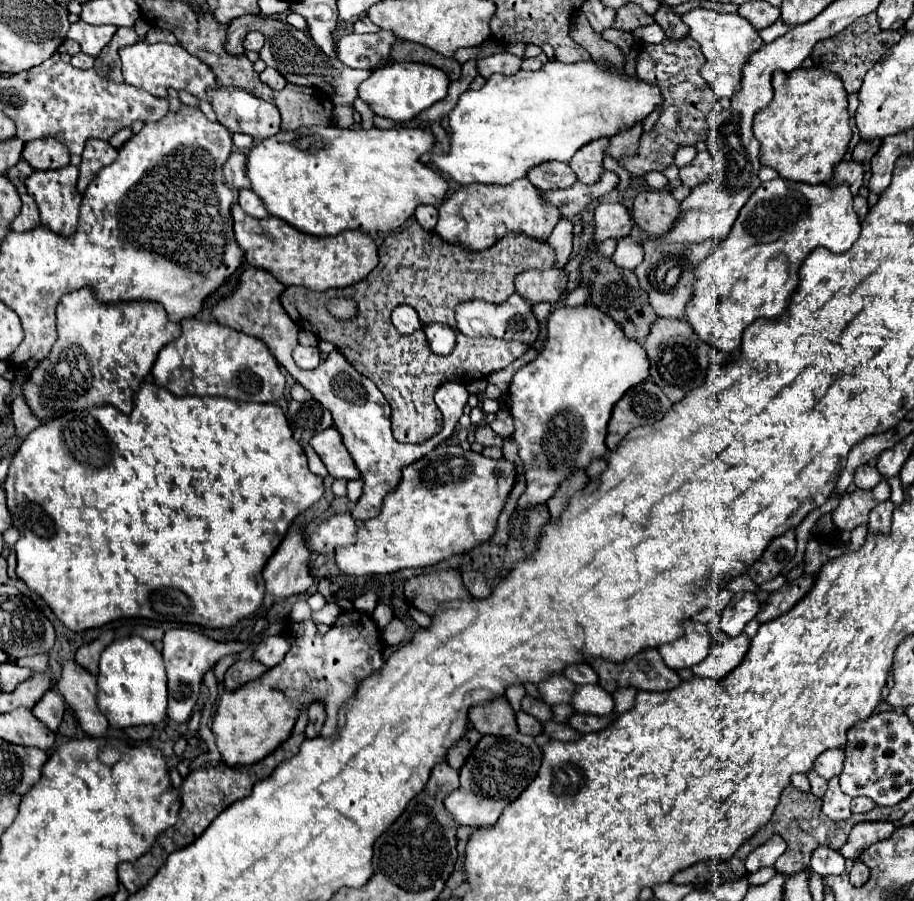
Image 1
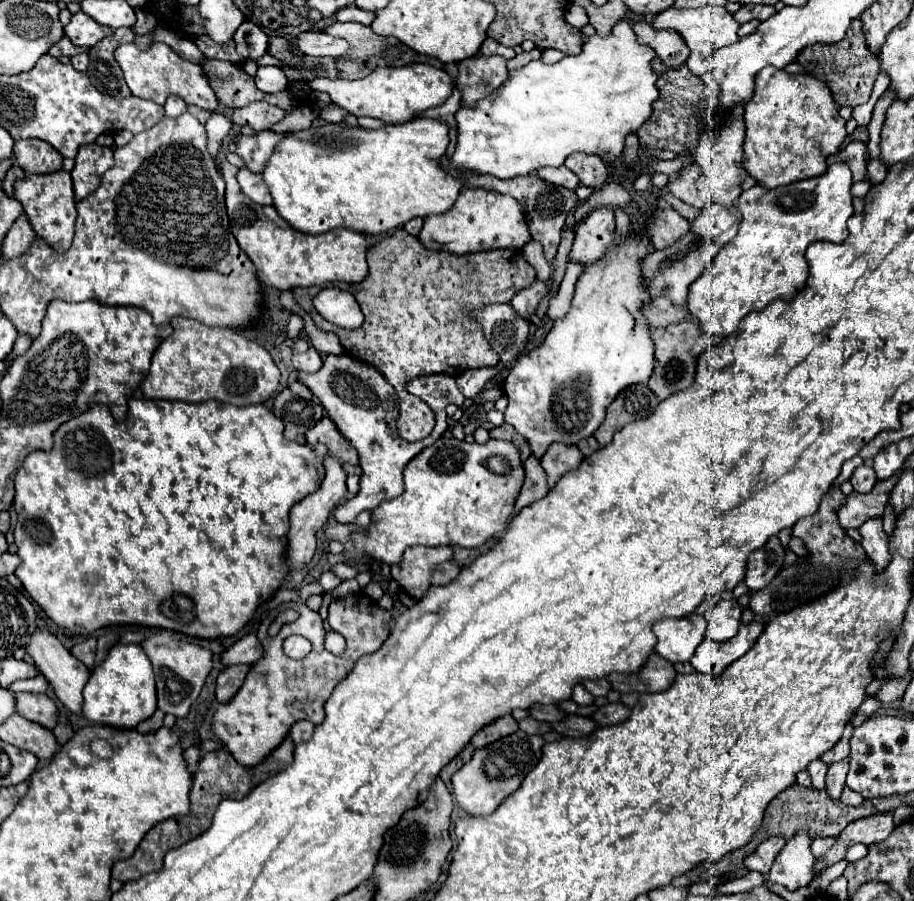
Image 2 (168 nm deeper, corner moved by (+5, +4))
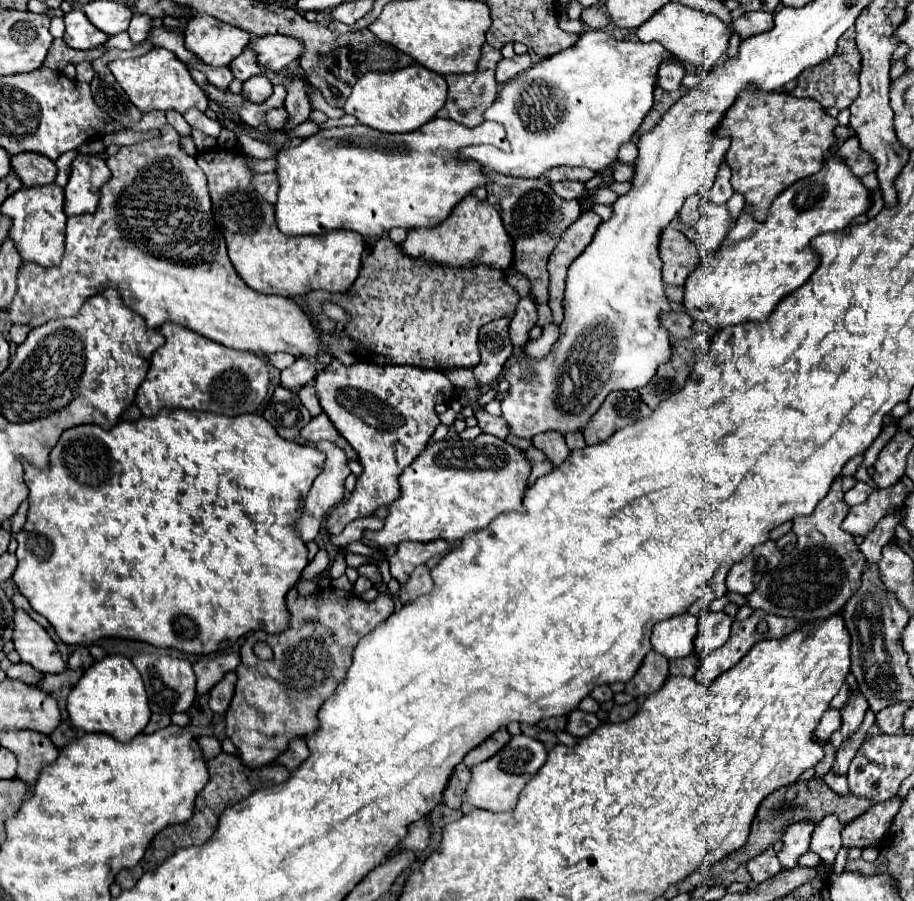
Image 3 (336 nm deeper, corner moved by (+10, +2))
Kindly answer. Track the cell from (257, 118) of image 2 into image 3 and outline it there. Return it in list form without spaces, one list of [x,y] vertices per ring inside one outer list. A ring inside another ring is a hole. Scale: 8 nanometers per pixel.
[[[284,107],[280,109],[270,109],[266,113],[266,125],[272,129],[272,131],[278,131],[278,129],[284,129],[284,125],[288,123],[288,113]]]

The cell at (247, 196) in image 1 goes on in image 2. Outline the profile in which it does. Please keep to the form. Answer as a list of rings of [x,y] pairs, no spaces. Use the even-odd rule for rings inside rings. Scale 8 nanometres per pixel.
[[[243,167],[237,173],[237,181],[241,185],[241,191],[253,203],[257,203],[257,205],[271,205],[273,203],[273,199],[271,199],[271,195],[269,195],[269,191],[267,191],[267,187],[265,187],[265,183],[263,183],[263,179],[261,179],[259,173],[245,171],[245,167]]]

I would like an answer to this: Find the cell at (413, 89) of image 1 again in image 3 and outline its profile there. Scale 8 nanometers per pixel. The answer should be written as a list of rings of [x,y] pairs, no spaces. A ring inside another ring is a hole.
[[[410,65],[390,73],[370,71],[362,75],[352,87],[350,97],[346,99],[344,111],[354,115],[360,123],[386,131],[386,133],[408,133],[416,131],[424,123],[436,117],[436,113],[446,103],[446,81],[442,75],[428,71],[422,65]]]

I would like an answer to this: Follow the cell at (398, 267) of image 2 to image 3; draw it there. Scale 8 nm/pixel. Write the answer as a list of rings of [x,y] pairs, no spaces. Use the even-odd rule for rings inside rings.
[[[382,237],[374,245],[372,253],[362,263],[358,279],[346,293],[312,291],[304,299],[314,315],[318,329],[326,333],[334,333],[334,321],[324,315],[322,303],[330,301],[346,311],[346,333],[356,341],[356,355],[360,361],[378,365],[414,365],[440,371],[448,371],[454,367],[472,369],[474,365],[478,365],[478,329],[494,319],[512,317],[518,305],[518,293],[514,293],[514,289],[506,285],[502,271],[486,265],[476,265],[470,269],[452,269],[438,263],[412,259],[404,255],[388,237]]]

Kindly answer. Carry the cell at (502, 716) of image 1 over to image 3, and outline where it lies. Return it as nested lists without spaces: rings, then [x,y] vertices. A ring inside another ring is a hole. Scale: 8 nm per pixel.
[[[500,729],[494,737],[486,739],[482,745],[478,745],[476,749],[472,749],[472,751],[466,755],[466,759],[464,759],[466,767],[472,769],[474,765],[478,765],[478,763],[482,763],[482,761],[494,757],[494,755],[496,755],[508,741],[510,741],[510,733],[508,733],[508,729]]]

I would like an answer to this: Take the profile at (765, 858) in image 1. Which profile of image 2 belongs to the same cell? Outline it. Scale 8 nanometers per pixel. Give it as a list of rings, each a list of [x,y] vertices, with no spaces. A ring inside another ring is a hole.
[[[769,837],[751,855],[745,857],[745,867],[751,871],[759,871],[759,873],[767,875],[767,871],[773,865],[773,859],[783,849],[783,845],[785,845],[785,841],[781,837]]]

